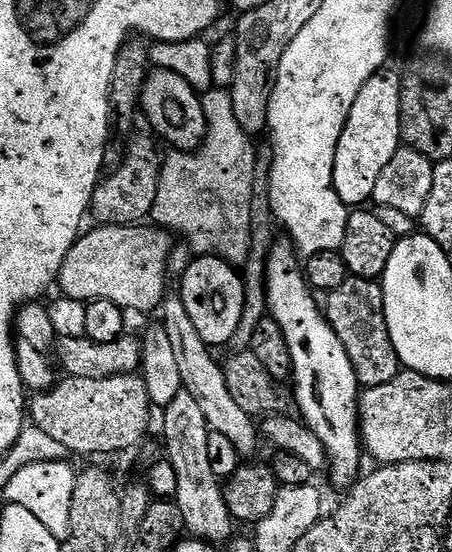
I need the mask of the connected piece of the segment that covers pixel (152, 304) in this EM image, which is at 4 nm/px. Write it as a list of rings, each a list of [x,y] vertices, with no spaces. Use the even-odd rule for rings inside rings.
[[[144,224],[101,225],[90,231],[82,232],[77,242],[67,251],[59,278],[60,292],[76,301],[110,301],[120,309],[133,313],[149,313],[158,308],[167,295],[165,272],[169,269],[170,234],[160,227],[144,229]]]

